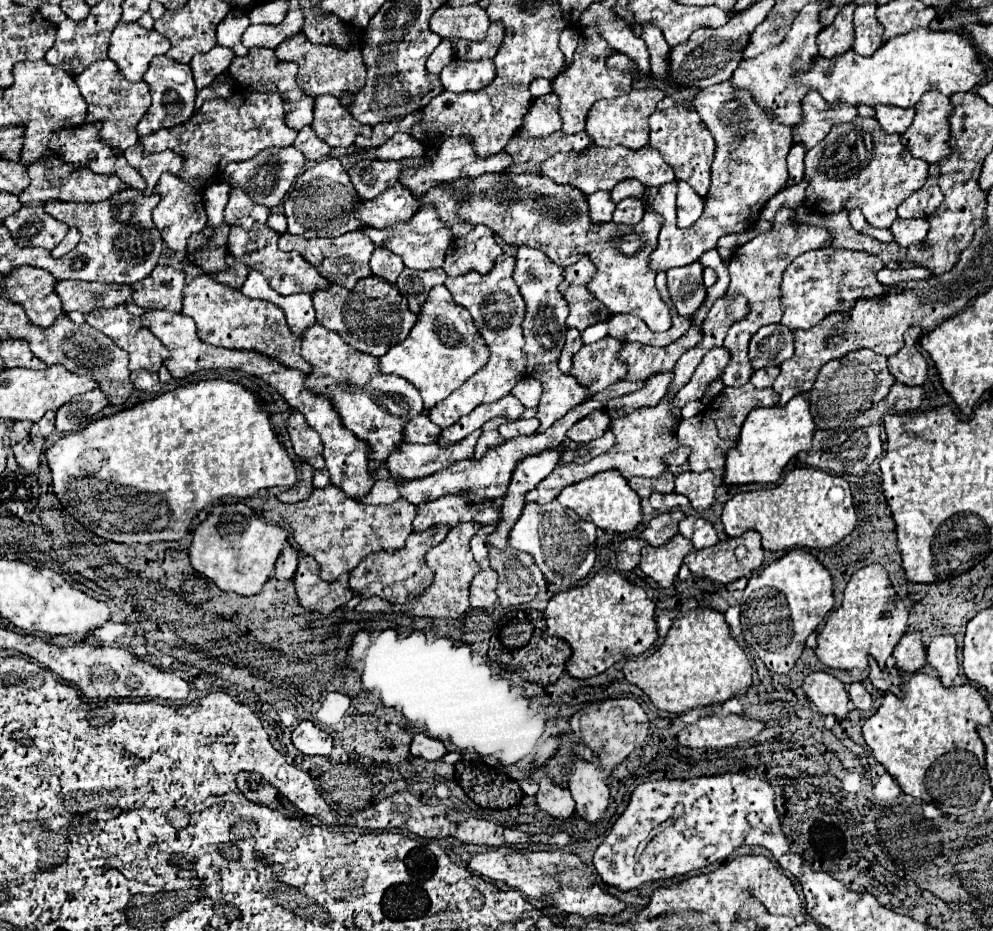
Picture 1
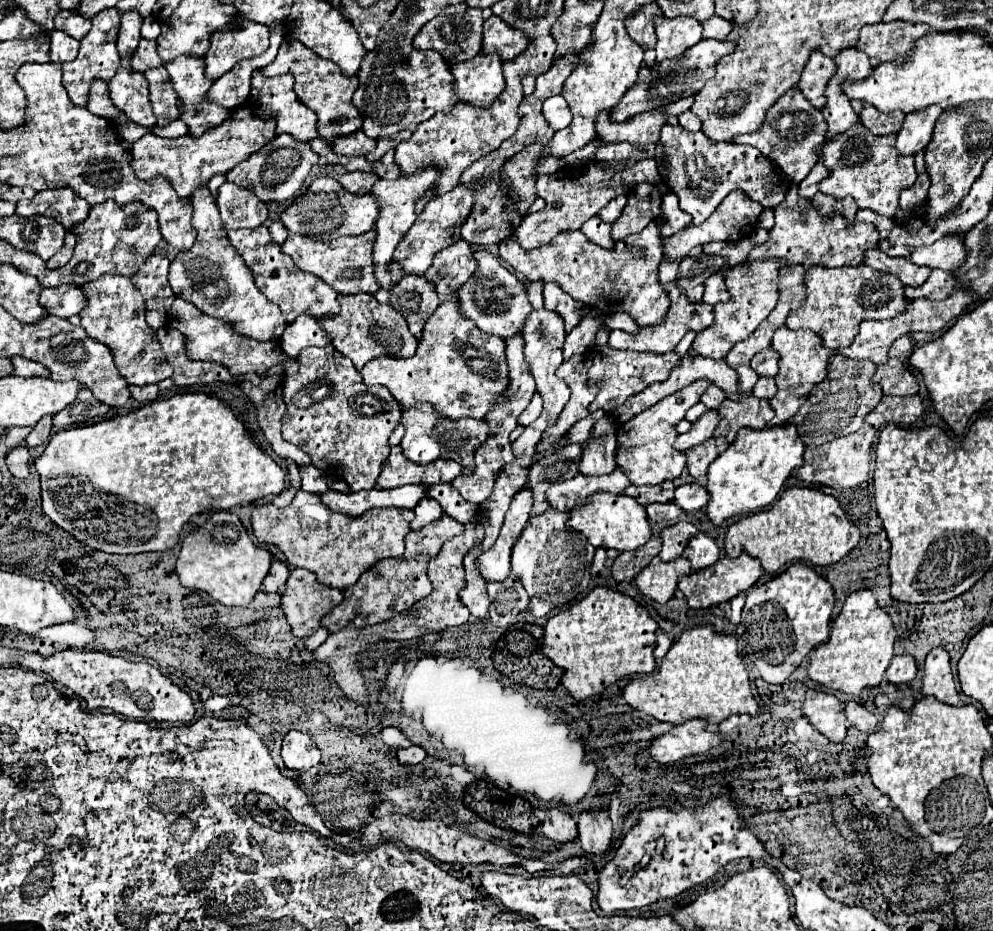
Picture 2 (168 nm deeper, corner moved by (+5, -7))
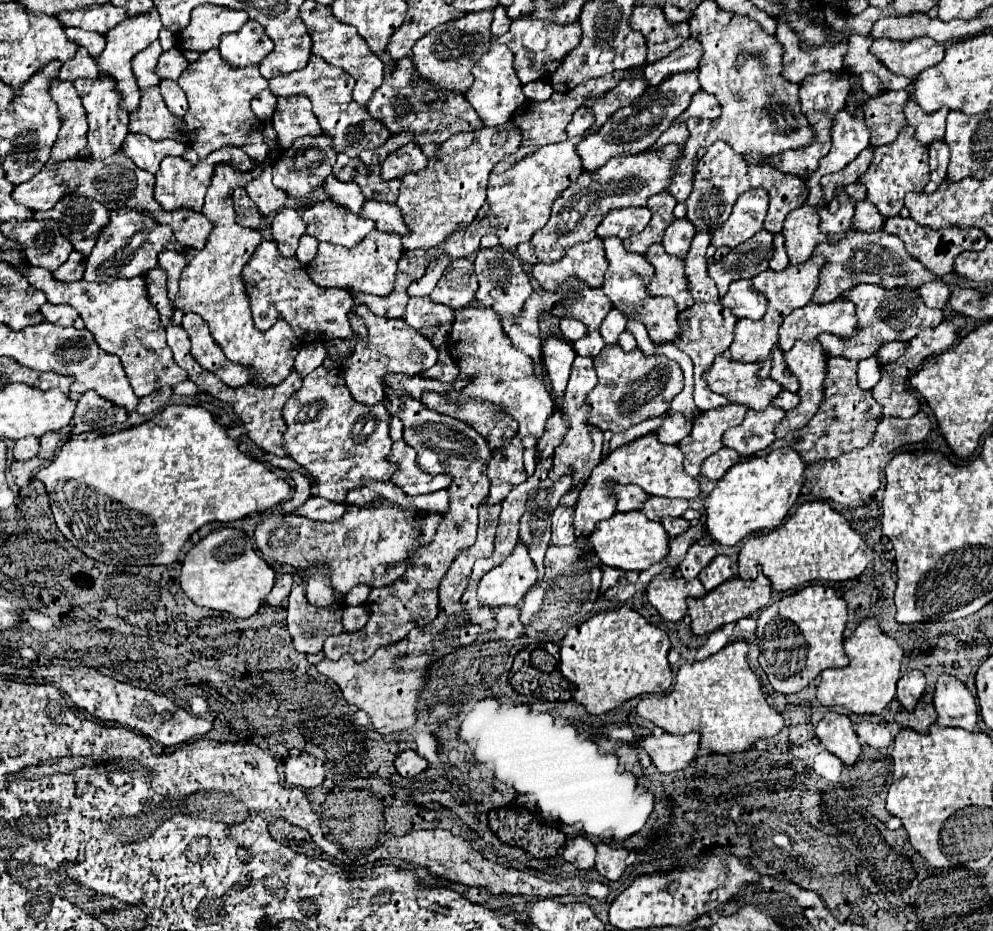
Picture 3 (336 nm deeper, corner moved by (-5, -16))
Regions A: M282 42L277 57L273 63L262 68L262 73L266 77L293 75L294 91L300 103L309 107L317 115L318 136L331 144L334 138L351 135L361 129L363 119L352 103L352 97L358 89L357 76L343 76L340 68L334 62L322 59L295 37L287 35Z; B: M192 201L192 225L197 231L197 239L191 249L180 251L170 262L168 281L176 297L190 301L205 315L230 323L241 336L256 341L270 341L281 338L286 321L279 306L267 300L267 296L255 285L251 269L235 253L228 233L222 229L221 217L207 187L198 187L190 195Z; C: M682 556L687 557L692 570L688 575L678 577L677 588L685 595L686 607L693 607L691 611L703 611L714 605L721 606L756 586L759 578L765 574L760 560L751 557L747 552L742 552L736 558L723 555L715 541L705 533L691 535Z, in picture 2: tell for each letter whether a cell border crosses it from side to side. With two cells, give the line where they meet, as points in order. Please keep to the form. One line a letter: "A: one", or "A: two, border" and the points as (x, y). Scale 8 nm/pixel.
A: one
B: one
C: two, border (721, 553), (713, 564), (701, 569), (692, 570)

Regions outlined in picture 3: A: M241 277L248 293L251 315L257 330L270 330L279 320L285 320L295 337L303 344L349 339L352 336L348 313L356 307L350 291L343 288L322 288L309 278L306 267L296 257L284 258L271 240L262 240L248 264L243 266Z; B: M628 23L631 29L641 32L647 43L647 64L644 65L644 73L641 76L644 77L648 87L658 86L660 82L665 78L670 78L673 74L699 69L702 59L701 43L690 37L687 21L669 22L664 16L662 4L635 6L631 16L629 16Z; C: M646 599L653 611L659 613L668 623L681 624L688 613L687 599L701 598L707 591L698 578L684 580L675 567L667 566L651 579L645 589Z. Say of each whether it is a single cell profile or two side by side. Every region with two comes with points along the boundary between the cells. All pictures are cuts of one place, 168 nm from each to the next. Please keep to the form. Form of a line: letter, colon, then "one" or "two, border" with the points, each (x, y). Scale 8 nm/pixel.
A: one
B: two, border (690, 37), (665, 56), (647, 64)
C: one

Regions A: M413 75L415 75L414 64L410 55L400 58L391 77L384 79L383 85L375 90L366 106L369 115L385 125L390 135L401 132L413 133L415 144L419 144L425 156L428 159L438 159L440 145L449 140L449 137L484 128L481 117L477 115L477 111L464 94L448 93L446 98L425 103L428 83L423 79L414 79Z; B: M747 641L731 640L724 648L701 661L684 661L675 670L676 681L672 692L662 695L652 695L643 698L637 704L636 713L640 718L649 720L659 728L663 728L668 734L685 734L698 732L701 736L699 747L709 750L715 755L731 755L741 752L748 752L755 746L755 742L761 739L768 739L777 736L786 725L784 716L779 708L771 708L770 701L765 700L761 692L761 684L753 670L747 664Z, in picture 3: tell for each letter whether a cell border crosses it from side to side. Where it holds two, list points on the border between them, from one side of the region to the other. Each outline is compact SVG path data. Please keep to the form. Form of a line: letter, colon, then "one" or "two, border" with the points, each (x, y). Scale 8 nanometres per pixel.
A: one
B: one

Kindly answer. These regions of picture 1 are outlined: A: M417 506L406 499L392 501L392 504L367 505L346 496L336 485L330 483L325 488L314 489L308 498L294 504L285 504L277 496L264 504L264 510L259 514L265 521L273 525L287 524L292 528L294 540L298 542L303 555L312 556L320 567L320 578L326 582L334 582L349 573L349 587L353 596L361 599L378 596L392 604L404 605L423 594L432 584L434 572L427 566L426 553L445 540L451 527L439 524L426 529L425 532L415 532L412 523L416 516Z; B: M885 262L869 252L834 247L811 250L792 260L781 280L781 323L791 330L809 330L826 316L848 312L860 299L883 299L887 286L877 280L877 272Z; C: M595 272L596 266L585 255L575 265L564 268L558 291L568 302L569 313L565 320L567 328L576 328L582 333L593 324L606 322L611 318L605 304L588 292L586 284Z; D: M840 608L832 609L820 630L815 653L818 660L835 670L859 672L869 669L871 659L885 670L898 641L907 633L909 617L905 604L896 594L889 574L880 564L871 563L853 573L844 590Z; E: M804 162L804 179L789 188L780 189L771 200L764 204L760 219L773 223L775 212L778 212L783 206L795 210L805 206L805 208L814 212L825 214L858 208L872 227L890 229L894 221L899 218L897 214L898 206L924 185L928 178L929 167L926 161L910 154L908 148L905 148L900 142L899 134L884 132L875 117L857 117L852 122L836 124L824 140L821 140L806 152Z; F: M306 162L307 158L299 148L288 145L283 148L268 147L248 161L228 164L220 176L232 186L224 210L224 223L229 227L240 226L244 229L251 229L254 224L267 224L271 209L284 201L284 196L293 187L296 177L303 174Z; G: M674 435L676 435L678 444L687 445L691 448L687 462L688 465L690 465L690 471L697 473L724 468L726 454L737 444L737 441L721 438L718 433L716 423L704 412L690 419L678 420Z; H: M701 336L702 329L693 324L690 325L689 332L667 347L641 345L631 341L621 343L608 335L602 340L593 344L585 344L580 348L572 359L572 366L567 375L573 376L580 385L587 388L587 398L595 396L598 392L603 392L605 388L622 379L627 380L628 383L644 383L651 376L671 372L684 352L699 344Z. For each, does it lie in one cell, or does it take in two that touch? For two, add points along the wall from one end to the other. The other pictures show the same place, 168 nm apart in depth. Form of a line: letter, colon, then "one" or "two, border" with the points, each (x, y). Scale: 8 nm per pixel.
A: two, border (412, 530), (399, 550), (388, 552), (380, 549), (374, 551), (366, 555), (349, 573)
B: one
C: one
D: one
E: two, border (804, 179), (807, 181), (804, 192), (805, 205)
F: two, border (232, 187), (239, 187), (251, 199), (266, 205), (270, 209)
G: one
H: two, border (621, 343), (616, 356), (625, 367), (623, 378)

